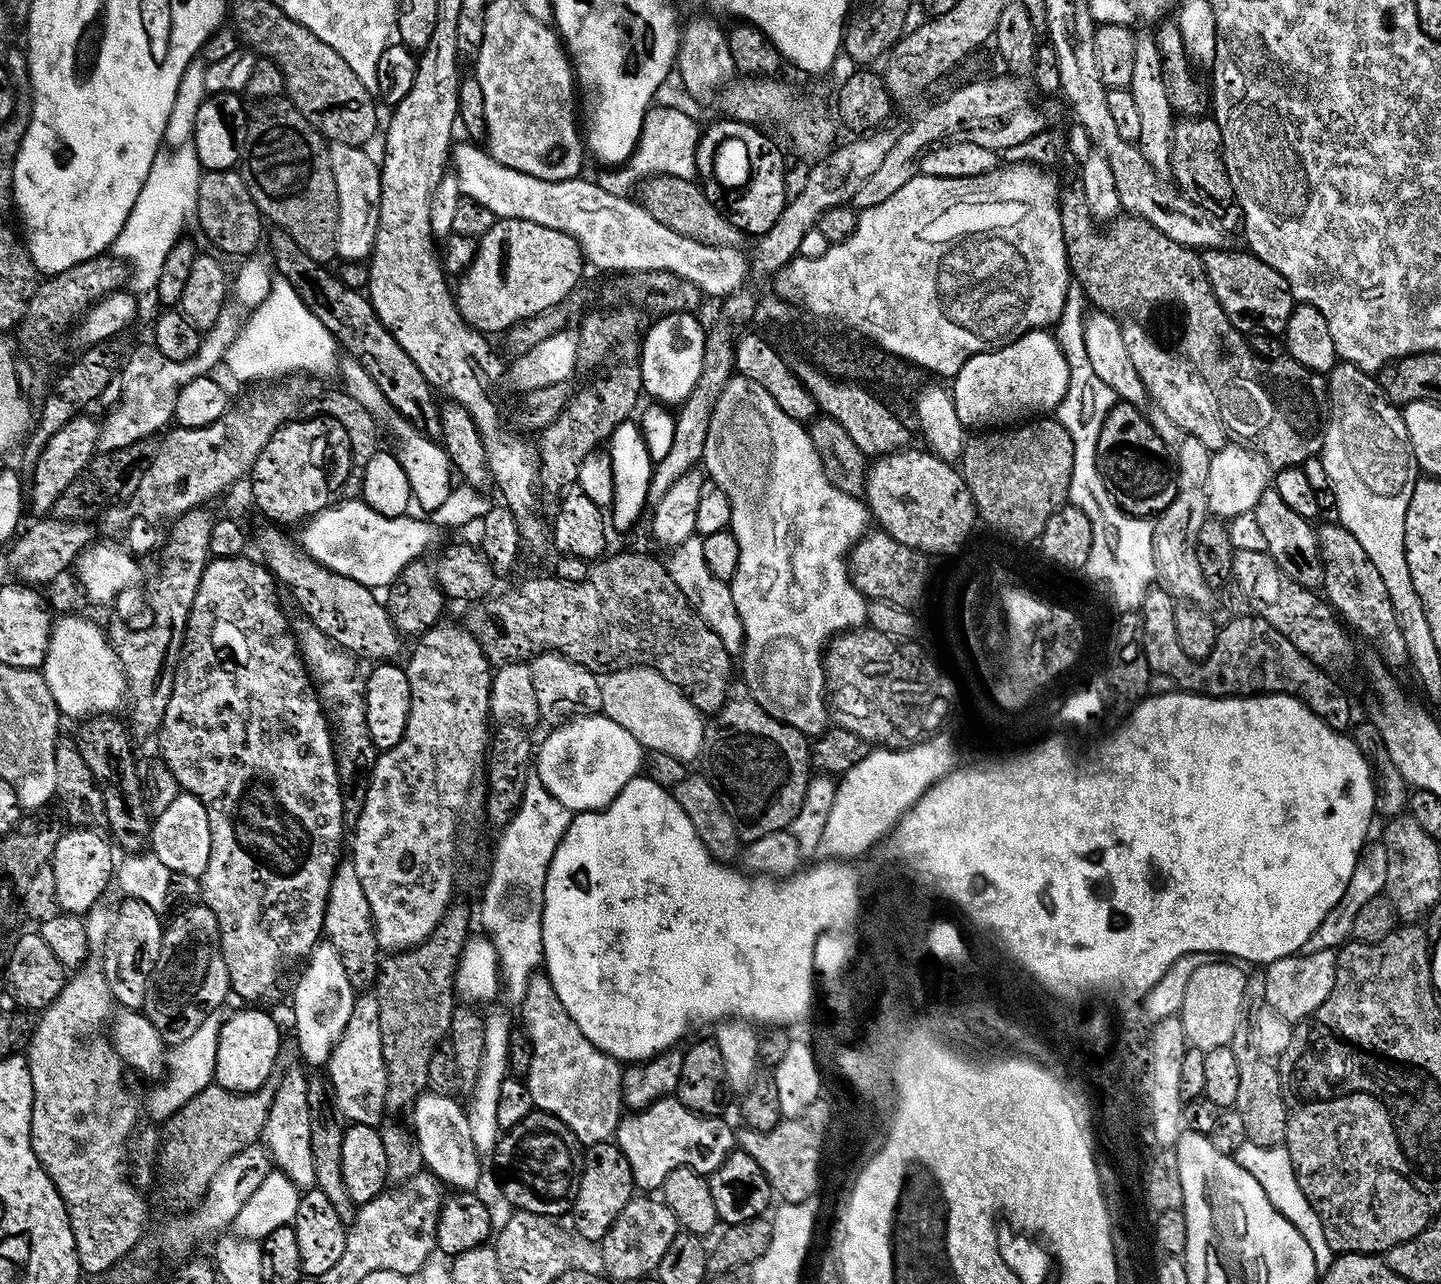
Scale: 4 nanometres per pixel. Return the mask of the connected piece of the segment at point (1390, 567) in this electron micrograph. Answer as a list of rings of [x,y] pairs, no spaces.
[[[1344,362],[1344,372],[1335,376],[1336,385],[1330,388],[1336,398],[1330,400],[1332,421],[1327,421],[1328,433],[1322,453],[1324,472],[1332,483],[1332,492],[1336,495],[1336,508],[1340,511],[1338,523],[1345,528],[1366,550],[1370,562],[1378,569],[1378,574],[1394,574],[1394,568],[1410,566],[1406,558],[1406,514],[1412,505],[1416,493],[1416,481],[1421,477],[1420,467],[1416,464],[1416,455],[1408,441],[1408,431],[1401,409],[1391,403],[1387,396],[1378,395],[1378,384],[1367,373],[1357,380],[1359,368]]]

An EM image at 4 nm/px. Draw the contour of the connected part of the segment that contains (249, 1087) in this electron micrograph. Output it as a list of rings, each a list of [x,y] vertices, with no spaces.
[[[260,1010],[234,1011],[223,1024],[217,1047],[214,1080],[228,1092],[257,1092],[273,1079],[272,1071],[280,1060],[280,1028],[272,1016]]]

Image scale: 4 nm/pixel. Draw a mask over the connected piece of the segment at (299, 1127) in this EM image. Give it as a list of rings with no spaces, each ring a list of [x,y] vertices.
[[[296,1069],[277,1089],[274,1110],[270,1110],[270,1122],[266,1133],[266,1144],[276,1159],[281,1173],[298,1186],[304,1186],[316,1174],[314,1146],[312,1145],[312,1107],[308,1097],[308,1076],[305,1069]]]

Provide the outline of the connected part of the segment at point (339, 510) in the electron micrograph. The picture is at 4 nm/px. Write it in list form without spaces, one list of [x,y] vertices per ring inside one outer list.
[[[363,500],[343,501],[339,505],[336,508],[329,507],[304,526],[307,527],[302,534],[302,542],[300,540],[301,547],[332,573],[356,580],[373,590],[390,587],[406,567],[426,554],[425,551],[438,536],[435,528],[428,522],[416,520],[414,516],[388,519]]]

